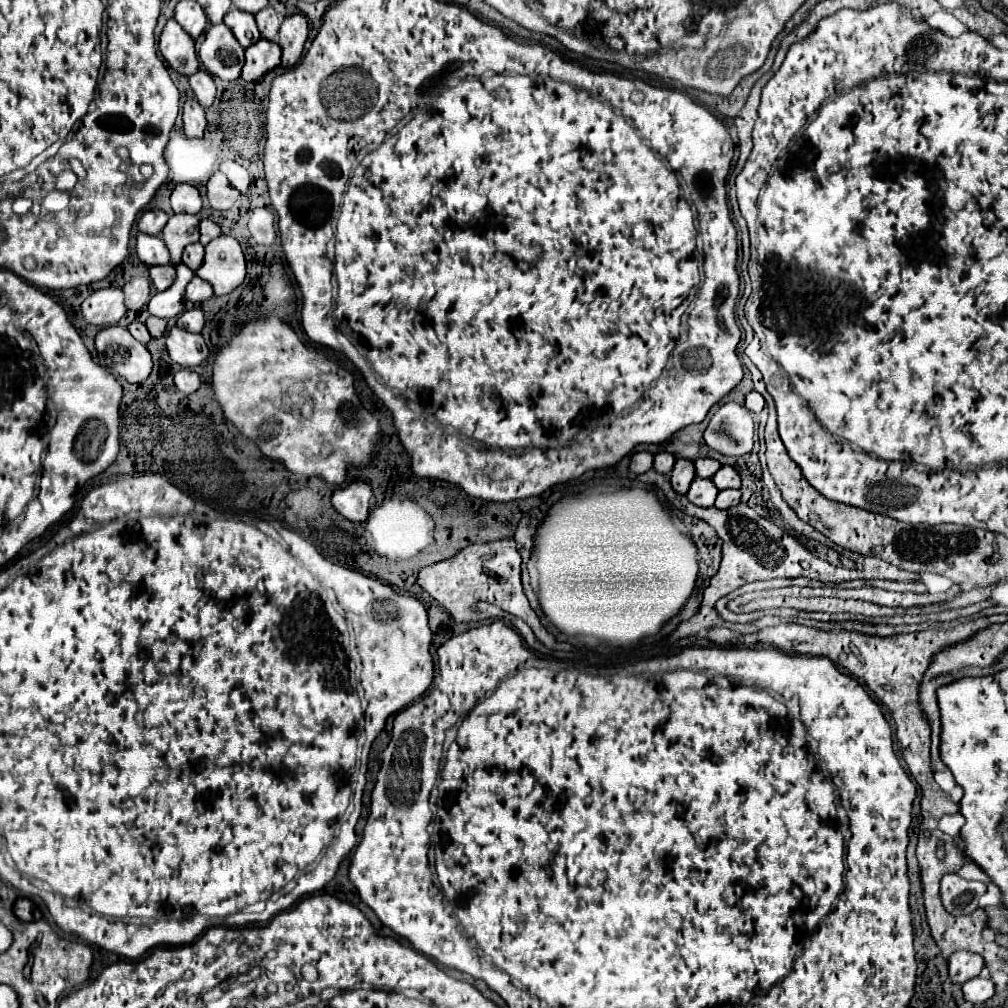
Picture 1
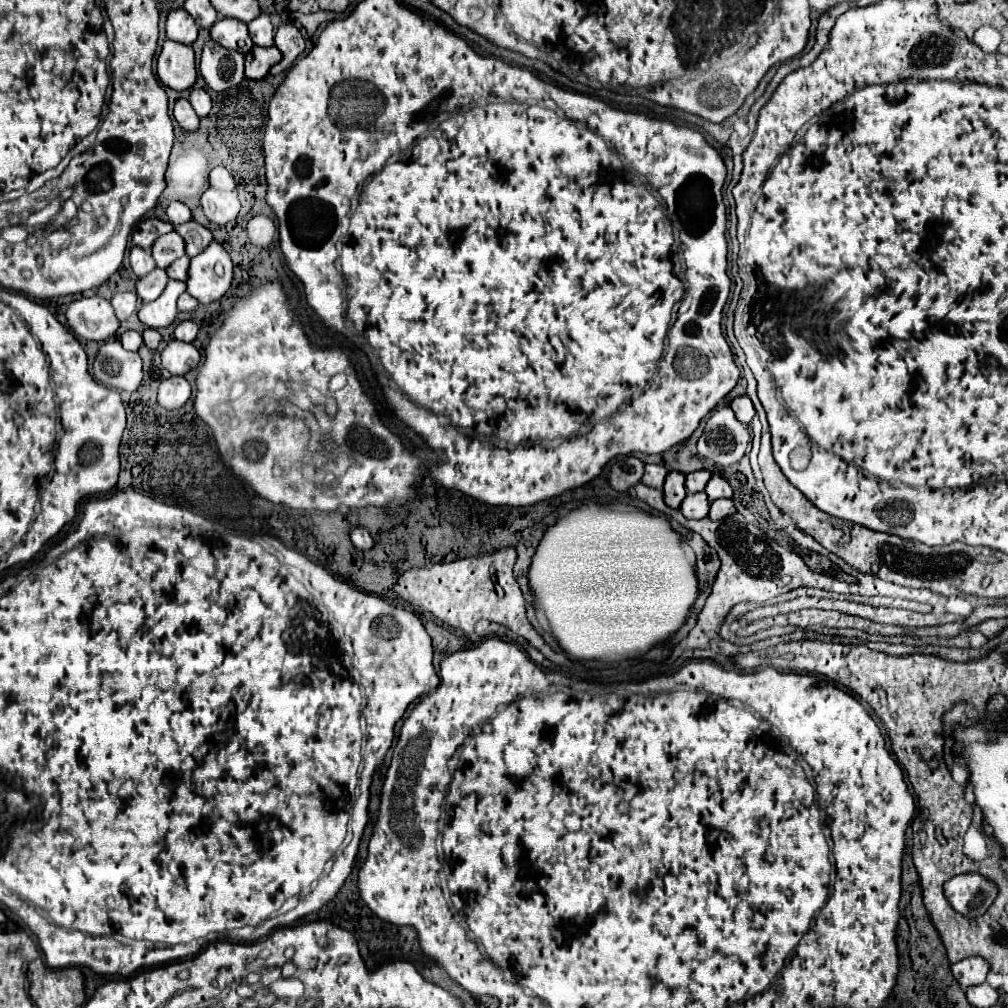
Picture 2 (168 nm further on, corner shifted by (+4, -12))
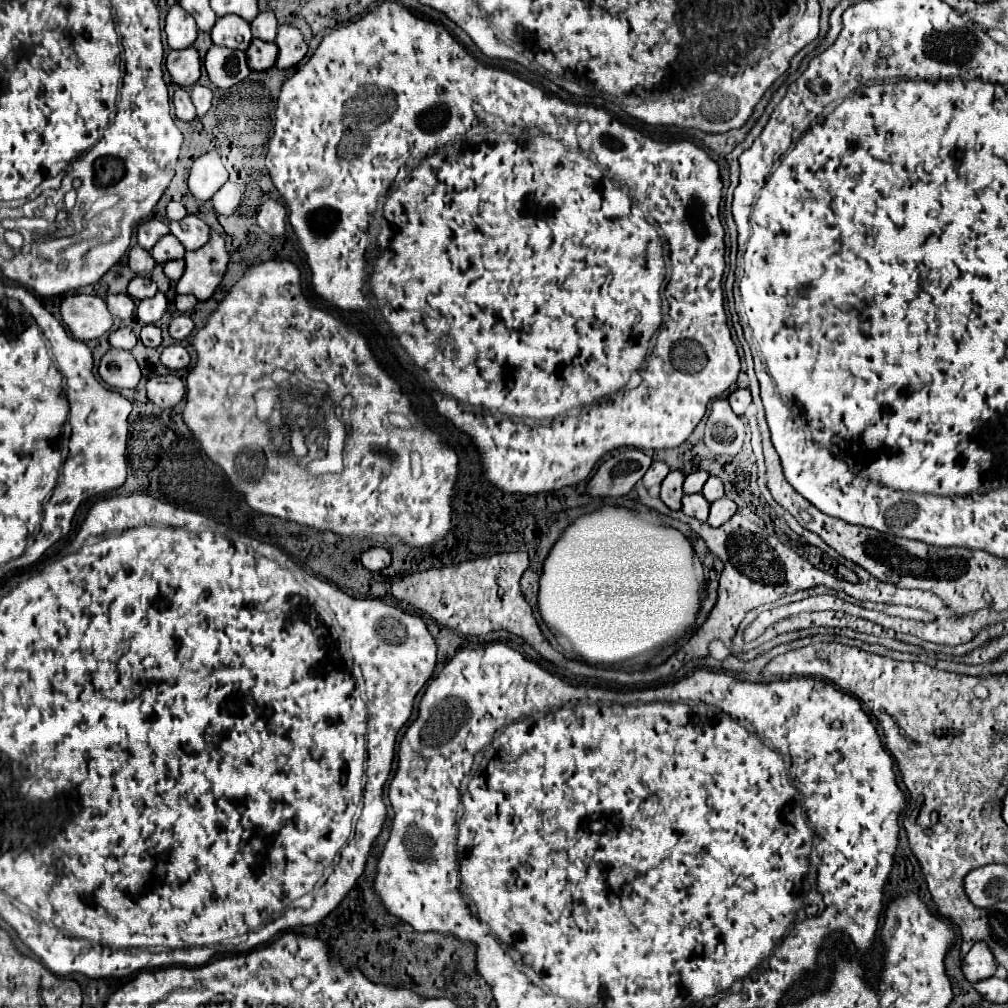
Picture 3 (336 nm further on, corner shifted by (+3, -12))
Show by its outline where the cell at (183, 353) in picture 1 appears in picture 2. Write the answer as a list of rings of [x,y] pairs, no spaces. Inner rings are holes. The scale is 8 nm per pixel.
[[[170,341],[162,351],[162,365],[172,375],[186,375],[200,363],[200,353],[192,343],[184,341]]]

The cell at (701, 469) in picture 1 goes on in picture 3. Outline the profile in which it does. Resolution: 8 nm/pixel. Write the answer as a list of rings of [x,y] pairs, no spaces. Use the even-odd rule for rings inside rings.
[[[695,471],[695,473],[689,473],[685,477],[685,483],[683,483],[683,491],[685,493],[699,493],[705,485],[705,481],[709,479],[709,473],[707,471]]]

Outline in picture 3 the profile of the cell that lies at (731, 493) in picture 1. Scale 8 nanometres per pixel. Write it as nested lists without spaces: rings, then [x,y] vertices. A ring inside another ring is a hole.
[[[723,497],[723,499],[717,499],[711,503],[711,511],[709,511],[709,519],[707,523],[711,527],[719,527],[723,525],[725,521],[729,521],[737,511],[737,505],[729,499],[729,497]]]

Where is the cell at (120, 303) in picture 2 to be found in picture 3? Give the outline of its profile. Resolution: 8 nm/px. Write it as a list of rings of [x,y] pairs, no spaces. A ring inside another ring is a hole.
[[[125,293],[109,295],[105,301],[107,301],[107,307],[109,307],[109,311],[111,311],[113,317],[129,319],[129,317],[133,317],[133,313],[135,313],[135,303],[133,303],[133,299],[131,299],[129,295],[125,295]]]

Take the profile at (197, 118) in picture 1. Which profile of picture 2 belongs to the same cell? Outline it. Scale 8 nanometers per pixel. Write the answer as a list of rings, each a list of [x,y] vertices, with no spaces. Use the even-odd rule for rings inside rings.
[[[178,99],[176,105],[174,105],[174,117],[178,121],[178,125],[184,129],[184,131],[196,131],[198,129],[198,115],[196,111],[192,109],[190,101],[188,99]]]

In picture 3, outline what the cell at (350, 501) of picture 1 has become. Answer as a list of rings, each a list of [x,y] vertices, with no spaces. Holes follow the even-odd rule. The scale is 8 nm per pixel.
[[[369,547],[361,553],[361,561],[369,571],[379,571],[391,563],[391,555],[383,547]]]

